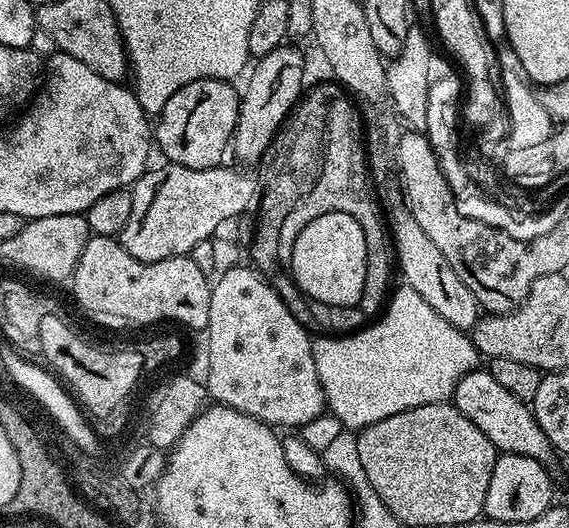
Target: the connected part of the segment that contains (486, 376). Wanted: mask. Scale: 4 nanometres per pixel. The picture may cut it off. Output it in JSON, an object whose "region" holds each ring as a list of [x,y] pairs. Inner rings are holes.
{"region":[[[477,367],[468,372],[456,384],[450,401],[458,411],[462,411],[462,415],[466,415],[466,419],[470,419],[470,423],[474,423],[474,427],[478,427],[478,431],[482,431],[482,435],[486,435],[486,439],[490,439],[490,443],[494,443],[500,453],[517,453],[536,461],[549,460],[548,453],[553,452],[553,447],[542,427],[538,427],[531,404],[510,395],[510,391],[506,391],[506,387],[502,387],[502,383],[498,383],[498,379],[494,379],[487,368]]]}

